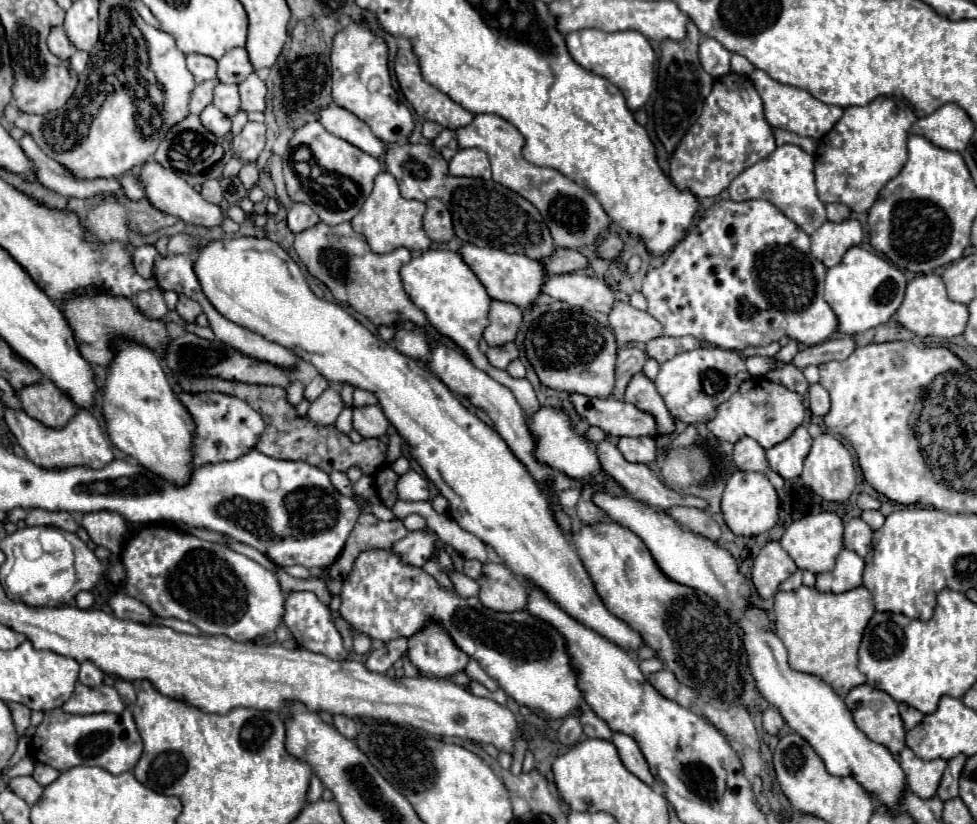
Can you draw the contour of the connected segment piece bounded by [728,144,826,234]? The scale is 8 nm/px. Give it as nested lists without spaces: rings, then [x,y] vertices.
[[[794,144],[778,146],[770,156],[746,168],[730,182],[728,192],[730,198],[736,202],[752,200],[752,198],[772,202],[786,218],[798,224],[806,234],[812,234],[826,222],[826,208],[820,202],[814,186],[814,158]]]

